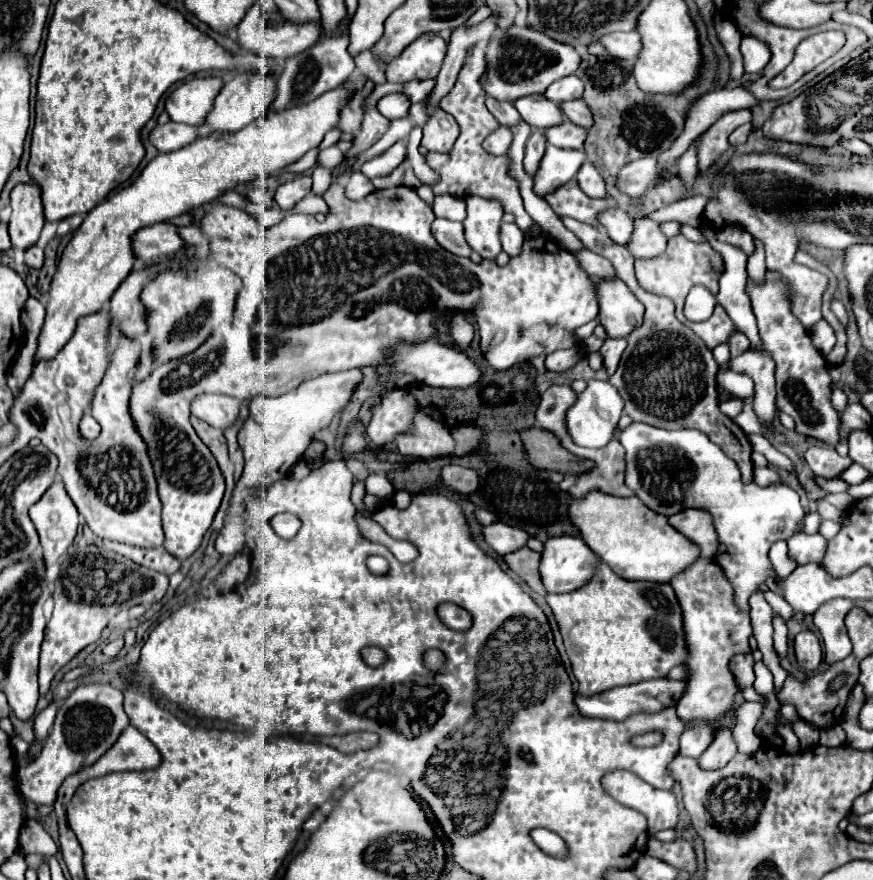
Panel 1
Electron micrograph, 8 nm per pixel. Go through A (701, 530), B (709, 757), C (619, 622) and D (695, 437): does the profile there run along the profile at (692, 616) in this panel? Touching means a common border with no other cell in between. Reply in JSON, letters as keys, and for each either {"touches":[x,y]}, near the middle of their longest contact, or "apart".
{"A":{"touches":[707,557]},"B":{"touches":[710,742]},"C":{"touches":[682,621]},"D":{"touches":[730,584]}}

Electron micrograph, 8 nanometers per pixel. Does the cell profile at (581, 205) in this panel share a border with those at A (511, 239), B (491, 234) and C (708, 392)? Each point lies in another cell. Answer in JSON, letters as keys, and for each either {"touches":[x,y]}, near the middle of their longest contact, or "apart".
{"A":"apart","B":"apart","C":{"touches":[581,222]}}

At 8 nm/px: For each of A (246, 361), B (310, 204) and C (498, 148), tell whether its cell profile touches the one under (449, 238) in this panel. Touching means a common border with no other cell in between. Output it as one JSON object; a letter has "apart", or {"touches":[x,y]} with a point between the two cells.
{"A":{"touches":[442,246]},"B":"apart","C":"apart"}

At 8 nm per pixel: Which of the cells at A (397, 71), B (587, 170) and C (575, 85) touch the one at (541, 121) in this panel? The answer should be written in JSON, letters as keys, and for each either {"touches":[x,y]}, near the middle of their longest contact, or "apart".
{"A":"apart","B":"apart","C":{"touches":[550,100]}}

